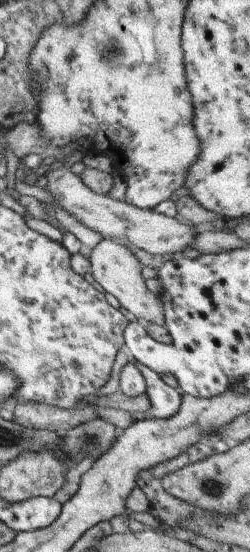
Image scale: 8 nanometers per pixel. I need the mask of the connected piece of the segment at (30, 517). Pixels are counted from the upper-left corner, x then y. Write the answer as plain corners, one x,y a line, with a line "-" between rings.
35,497
23,502
23,530
18,532
29,532
25,530
39,530
53,524
54,520
59,518
62,511
62,504
55,497

